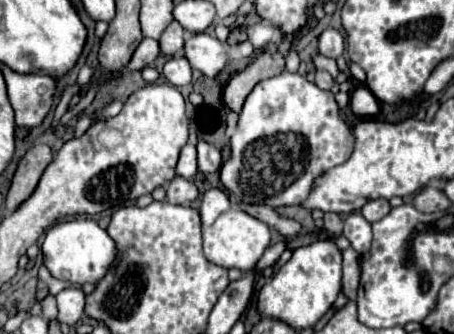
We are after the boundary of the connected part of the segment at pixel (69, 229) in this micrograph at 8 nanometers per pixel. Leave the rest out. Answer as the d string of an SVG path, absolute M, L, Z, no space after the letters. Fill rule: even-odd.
M73 219L65 223L55 223L41 245L43 263L49 273L59 281L69 281L75 285L95 283L101 279L115 261L115 243L93 219Z

